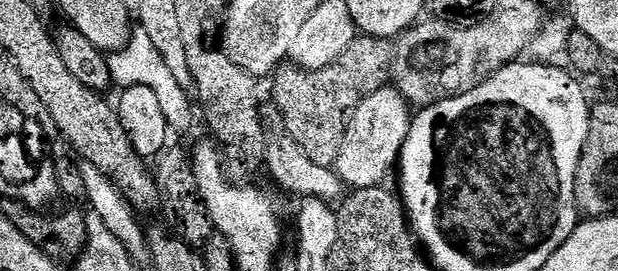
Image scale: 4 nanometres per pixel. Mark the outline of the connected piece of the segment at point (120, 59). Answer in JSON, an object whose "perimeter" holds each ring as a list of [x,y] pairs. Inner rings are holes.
{"perimeter":[[[140,25],[134,26],[124,47],[112,52],[108,56],[108,61],[109,78],[116,86],[118,83],[118,88],[143,85],[143,89],[151,89],[151,93],[155,93],[155,98],[163,109],[163,117],[167,119],[170,132],[185,131],[192,125],[193,107],[195,111],[194,100],[187,89],[179,85],[179,81],[175,81],[171,69],[167,69],[167,61],[163,61],[163,57],[159,53],[159,49],[155,49],[155,45],[151,45],[151,37],[147,37],[147,29],[143,29]]]}

